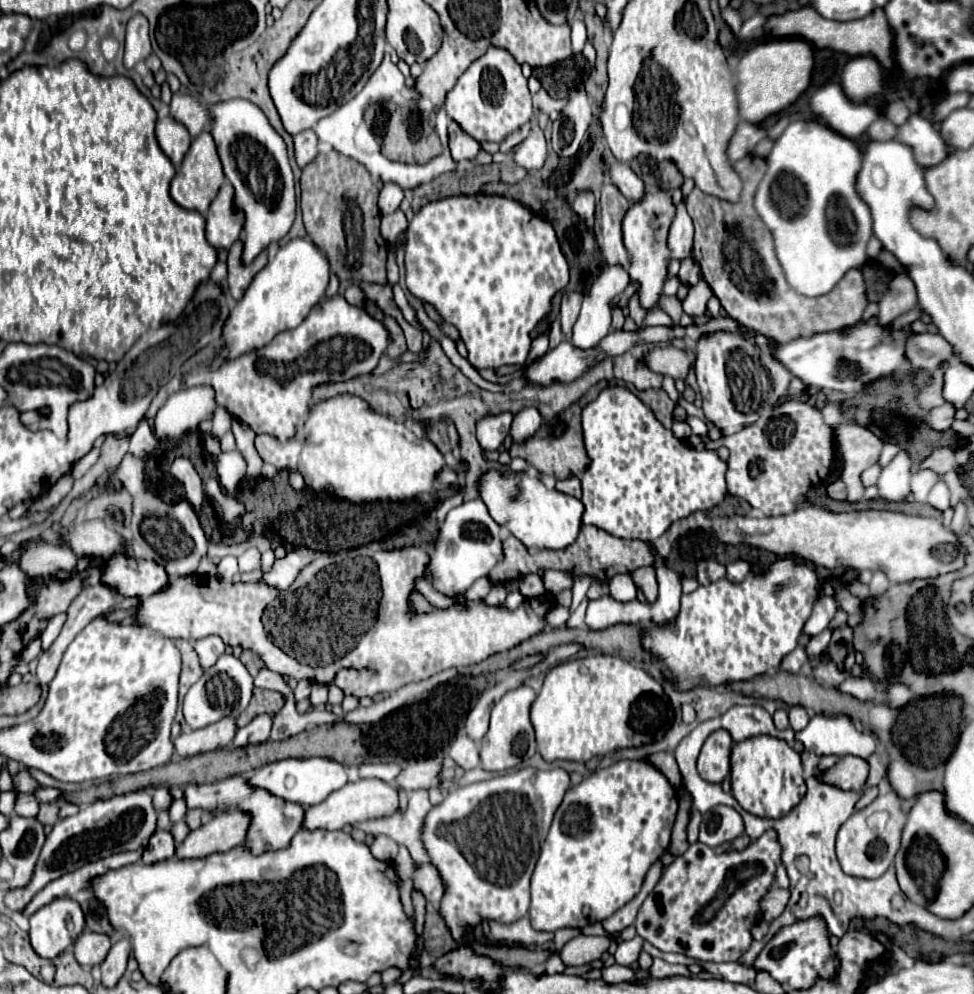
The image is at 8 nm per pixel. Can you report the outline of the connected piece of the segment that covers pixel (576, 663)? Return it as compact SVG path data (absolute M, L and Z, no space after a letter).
M596 654L554 666L546 674L544 686L530 708L530 718L536 730L538 752L546 762L554 762L554 760L588 762L594 756L604 756L618 748L640 746L660 740L664 732L670 728L674 714L668 698L664 696L662 684L650 678L640 666L618 656Z

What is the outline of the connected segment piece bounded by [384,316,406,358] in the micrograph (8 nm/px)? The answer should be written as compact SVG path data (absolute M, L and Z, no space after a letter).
M386 316L384 318L384 326L390 330L390 334L392 334L392 344L390 344L390 348L388 348L388 354L392 356L392 358L400 358L404 352L406 352L406 342L404 342L404 336L402 336L402 330L400 330L400 326L396 324L396 320L392 318L392 316Z

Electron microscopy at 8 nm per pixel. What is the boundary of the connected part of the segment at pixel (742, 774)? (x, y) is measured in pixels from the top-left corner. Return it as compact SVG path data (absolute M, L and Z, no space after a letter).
M754 736L732 746L730 784L738 804L746 812L764 818L780 818L788 814L806 792L798 752L794 752L784 740L772 736Z

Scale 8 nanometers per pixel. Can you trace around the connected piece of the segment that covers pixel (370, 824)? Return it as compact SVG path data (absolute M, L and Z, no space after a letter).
M412 792L406 810L398 808L390 816L358 822L356 828L364 830L366 834L372 834L372 836L378 836L378 834L390 836L398 844L406 846L410 856L416 862L424 864L424 862L430 862L428 852L426 852L424 842L422 842L424 820L426 820L430 810L432 810L432 804L428 800L428 792Z

